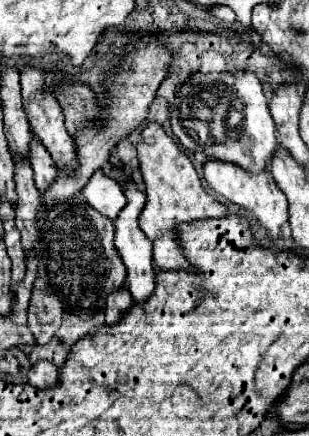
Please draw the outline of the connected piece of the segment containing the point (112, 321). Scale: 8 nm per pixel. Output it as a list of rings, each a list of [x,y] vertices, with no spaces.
[[[125,286],[111,292],[107,296],[107,314],[105,314],[107,320],[105,320],[105,324],[115,326],[129,312],[131,306],[133,306],[133,298],[131,298],[131,294],[129,294],[129,290]]]

